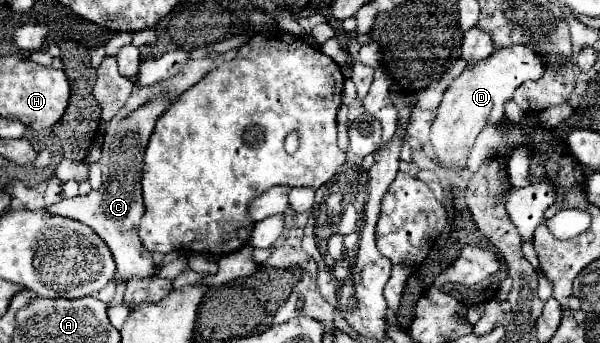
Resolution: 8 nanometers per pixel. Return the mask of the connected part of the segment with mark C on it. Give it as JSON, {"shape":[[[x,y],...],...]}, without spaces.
{"shape":[[[166,97],[154,99],[120,121],[114,141],[110,145],[110,175],[108,175],[110,179],[106,179],[106,183],[102,183],[98,191],[90,191],[88,195],[76,195],[72,199],[62,199],[60,203],[48,207],[48,211],[54,215],[70,217],[92,227],[92,231],[96,231],[96,235],[100,235],[100,239],[104,239],[104,243],[112,251],[116,271],[122,281],[128,281],[134,275],[152,277],[156,269],[156,263],[152,261],[152,253],[146,251],[138,239],[140,217],[144,213],[140,179],[142,179],[142,161],[144,161],[146,143],[152,135],[156,119],[164,113],[166,105],[168,105]]]}

